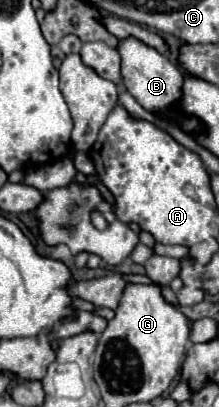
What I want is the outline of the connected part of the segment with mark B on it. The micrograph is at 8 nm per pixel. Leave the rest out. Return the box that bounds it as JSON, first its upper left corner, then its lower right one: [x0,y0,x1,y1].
[117,36,183,116]

